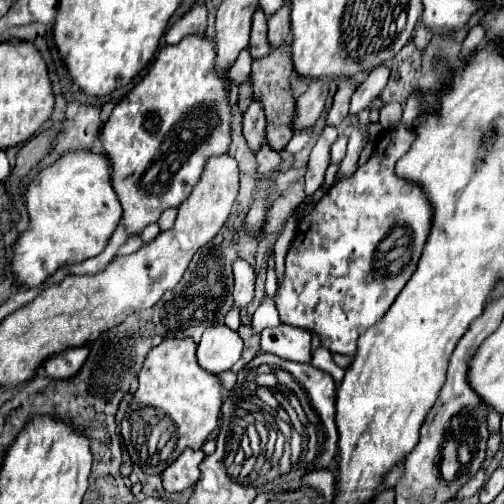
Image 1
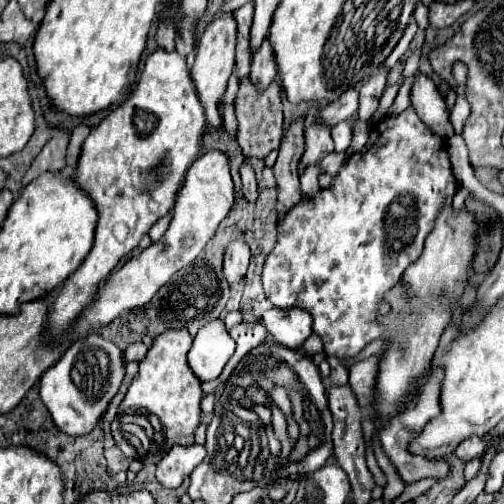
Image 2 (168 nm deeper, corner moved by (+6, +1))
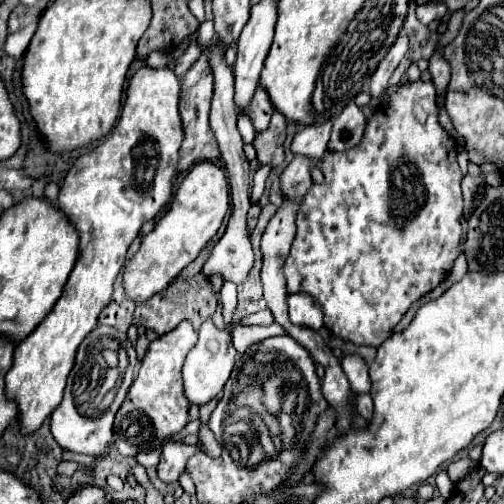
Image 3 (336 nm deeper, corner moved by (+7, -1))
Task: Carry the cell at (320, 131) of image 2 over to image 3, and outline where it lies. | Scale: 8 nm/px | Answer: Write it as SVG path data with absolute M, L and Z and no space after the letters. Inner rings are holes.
M301 155L293 157L293 161L287 165L287 169L281 175L281 195L285 199L293 199L295 203L301 203L301 199L305 197L305 193L311 187L311 175L309 169L313 165L321 165L321 161L313 161Z

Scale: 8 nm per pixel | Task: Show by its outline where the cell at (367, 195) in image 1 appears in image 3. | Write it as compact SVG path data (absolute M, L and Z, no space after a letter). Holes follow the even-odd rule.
M405 81L385 105L377 107L375 113L369 119L367 131L363 135L363 141L349 149L349 151L327 151L321 161L321 171L325 175L325 181L321 185L313 185L311 191L305 195L295 223L297 223L297 233L291 245L291 251L285 259L285 277L287 277L287 289L289 293L309 293L325 313L325 327L331 329L337 337L351 341L355 345L371 345L379 347L395 329L395 325L403 319L403 315L411 309L415 301L419 301L423 295L433 291L451 271L455 259L461 253L461 239L463 239L463 227L461 227L461 213L463 213L463 197L461 197L461 179L463 173L457 163L457 145L455 139L439 125L437 121L437 103L435 103L437 91L431 81Z

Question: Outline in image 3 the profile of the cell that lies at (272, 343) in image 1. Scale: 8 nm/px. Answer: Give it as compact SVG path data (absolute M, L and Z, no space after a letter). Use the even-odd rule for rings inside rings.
M305 293L289 295L289 319L297 325L305 325L315 331L323 327L321 309L315 305L315 299L309 299L309 295Z

